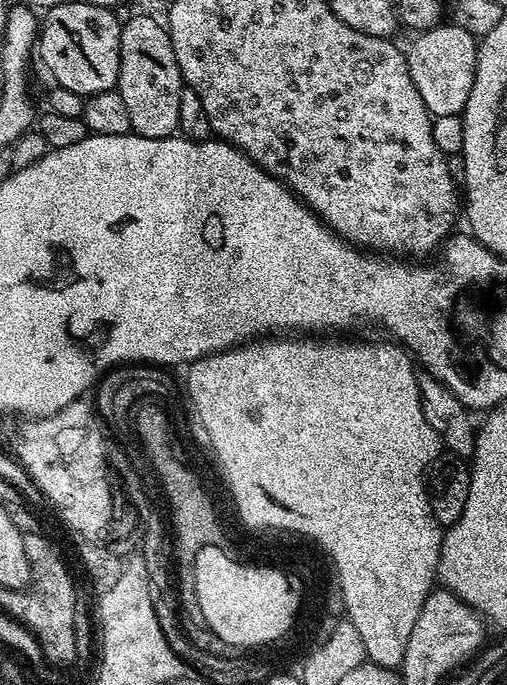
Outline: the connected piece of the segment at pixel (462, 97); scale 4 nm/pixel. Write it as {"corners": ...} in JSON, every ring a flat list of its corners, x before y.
{"corners":[[442,22,429,32,419,33,415,39,406,55,410,78,414,78,414,86,418,86,422,102,426,102,433,117,461,115,476,77,477,37,471,36,457,24]]}

